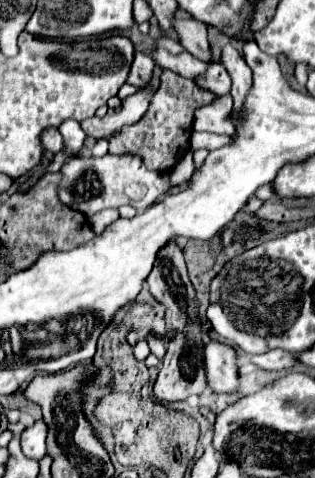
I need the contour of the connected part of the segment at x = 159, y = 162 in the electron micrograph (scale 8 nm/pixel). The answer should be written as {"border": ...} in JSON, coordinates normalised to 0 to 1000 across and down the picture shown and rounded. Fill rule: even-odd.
{"border":[[[514,146],[508,159],[508,184],[489,192],[476,226],[463,230],[457,247],[444,255],[425,255],[419,264],[394,264],[381,280],[362,280],[349,289],[349,322],[432,322],[451,331],[470,356],[508,356],[533,360],[546,356],[565,335],[590,322],[603,305],[603,280],[610,280],[610,255],[616,255],[616,172],[597,163],[578,163],[571,155],[546,146]]]}

